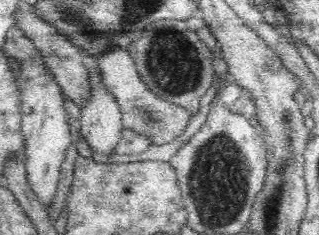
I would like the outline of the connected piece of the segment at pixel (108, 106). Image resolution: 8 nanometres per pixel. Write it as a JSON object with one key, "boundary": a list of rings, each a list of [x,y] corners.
{"boundary":[[[98,71],[88,72],[92,88],[92,99],[82,106],[79,132],[96,154],[110,156],[122,136],[122,113],[114,95],[110,95]]]}

